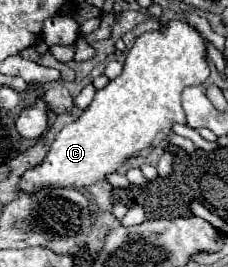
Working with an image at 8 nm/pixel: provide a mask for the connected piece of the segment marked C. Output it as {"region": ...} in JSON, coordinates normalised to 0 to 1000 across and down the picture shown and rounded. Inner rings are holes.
{"region":[[[746,75],[693,112],[632,120],[596,142],[588,172],[561,187],[544,262],[465,330],[430,337],[404,390],[351,427],[333,457],[281,472],[193,599],[193,614],[114,637],[88,704],[167,712],[193,697],[395,697],[447,674],[465,652],[509,644],[535,599],[570,584],[649,584],[737,502],[754,464],[816,464],[807,412],[789,404],[789,352],[825,322],[877,322],[921,285],[921,247],[904,225],[904,150],[886,127],[807,75]]]}

